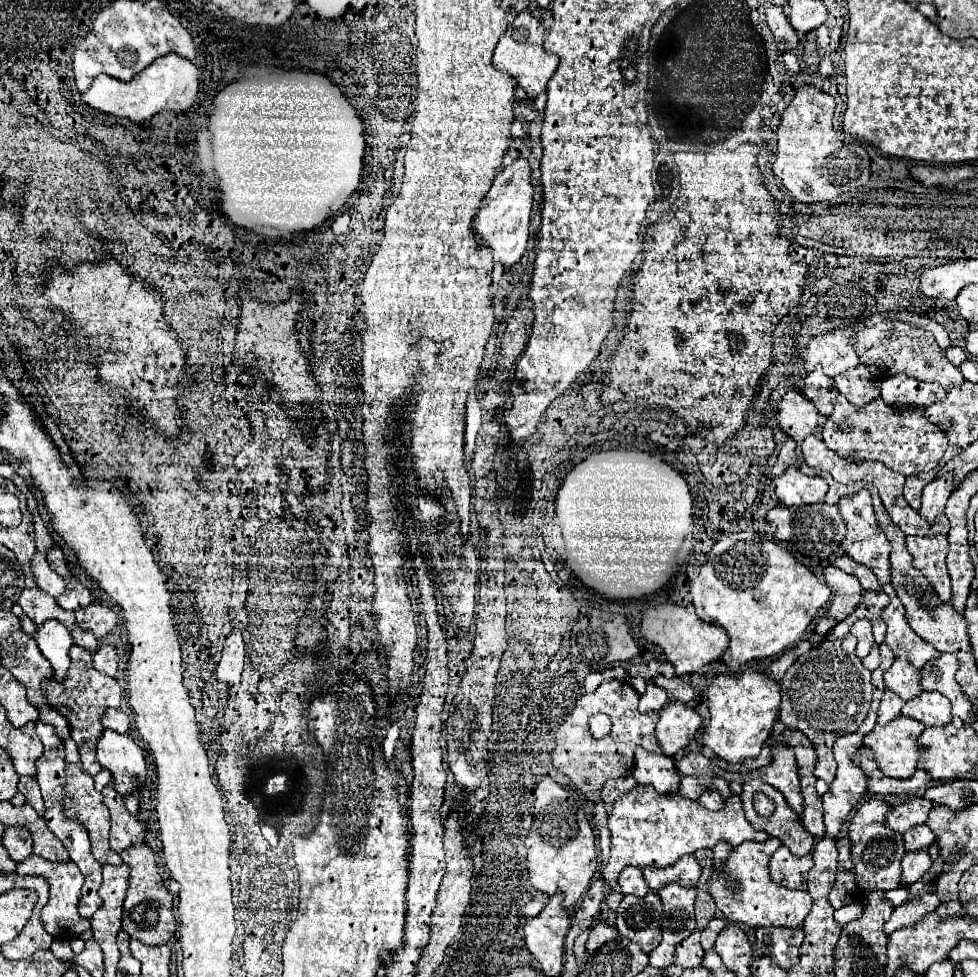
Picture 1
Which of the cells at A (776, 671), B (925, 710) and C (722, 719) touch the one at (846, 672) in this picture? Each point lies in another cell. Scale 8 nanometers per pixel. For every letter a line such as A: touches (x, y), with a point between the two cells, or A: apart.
A: touches (794, 663)
B: apart
C: touches (780, 699)

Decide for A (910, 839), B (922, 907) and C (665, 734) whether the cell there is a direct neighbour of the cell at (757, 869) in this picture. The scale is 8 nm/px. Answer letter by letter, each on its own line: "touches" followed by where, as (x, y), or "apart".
A: apart
B: apart
C: apart

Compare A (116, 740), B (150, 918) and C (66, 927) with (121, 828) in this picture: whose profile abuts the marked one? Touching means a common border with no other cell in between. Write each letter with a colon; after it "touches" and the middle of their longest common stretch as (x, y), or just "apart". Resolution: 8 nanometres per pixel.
A: touches (115, 789)
B: touches (131, 846)
C: apart

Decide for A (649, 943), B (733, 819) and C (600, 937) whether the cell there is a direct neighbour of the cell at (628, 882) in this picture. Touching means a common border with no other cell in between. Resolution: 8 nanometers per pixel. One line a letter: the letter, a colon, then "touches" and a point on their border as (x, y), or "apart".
A: touches (636, 895)
B: touches (623, 869)
C: apart

